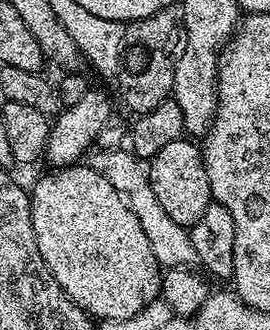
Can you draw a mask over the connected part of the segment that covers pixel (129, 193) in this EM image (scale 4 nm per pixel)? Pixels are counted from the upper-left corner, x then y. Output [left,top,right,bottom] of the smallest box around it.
[88,148,197,270]

